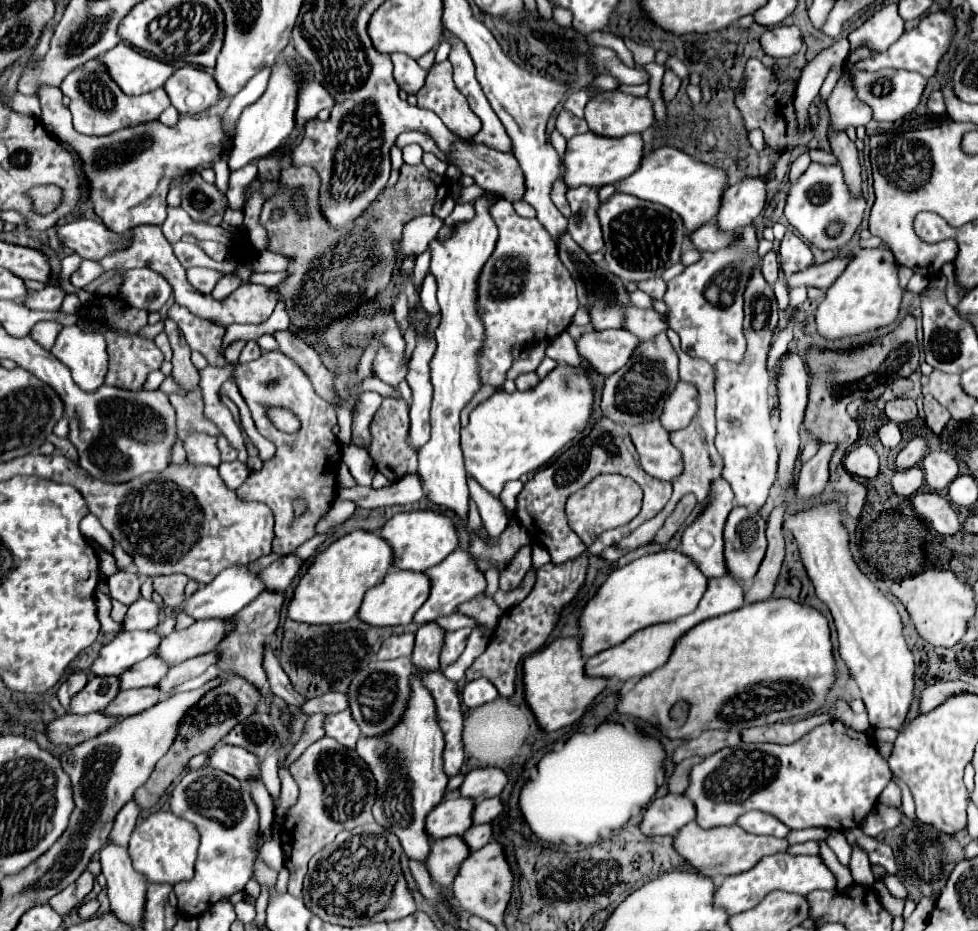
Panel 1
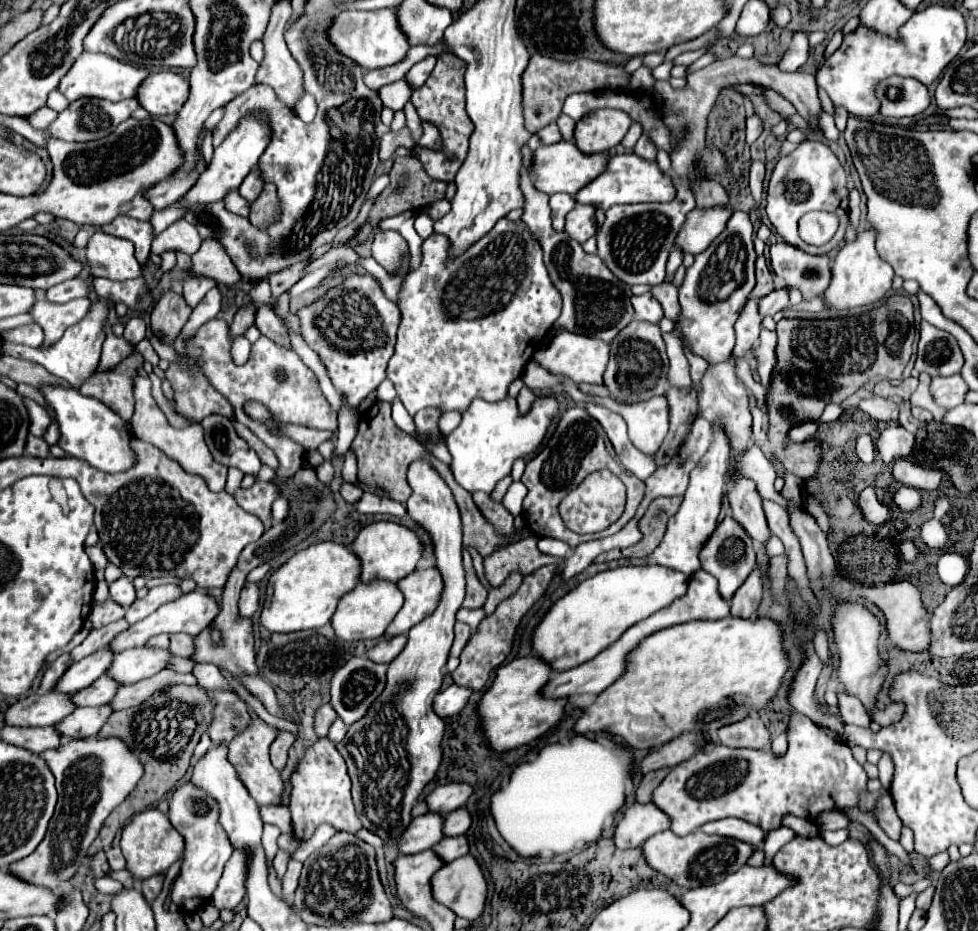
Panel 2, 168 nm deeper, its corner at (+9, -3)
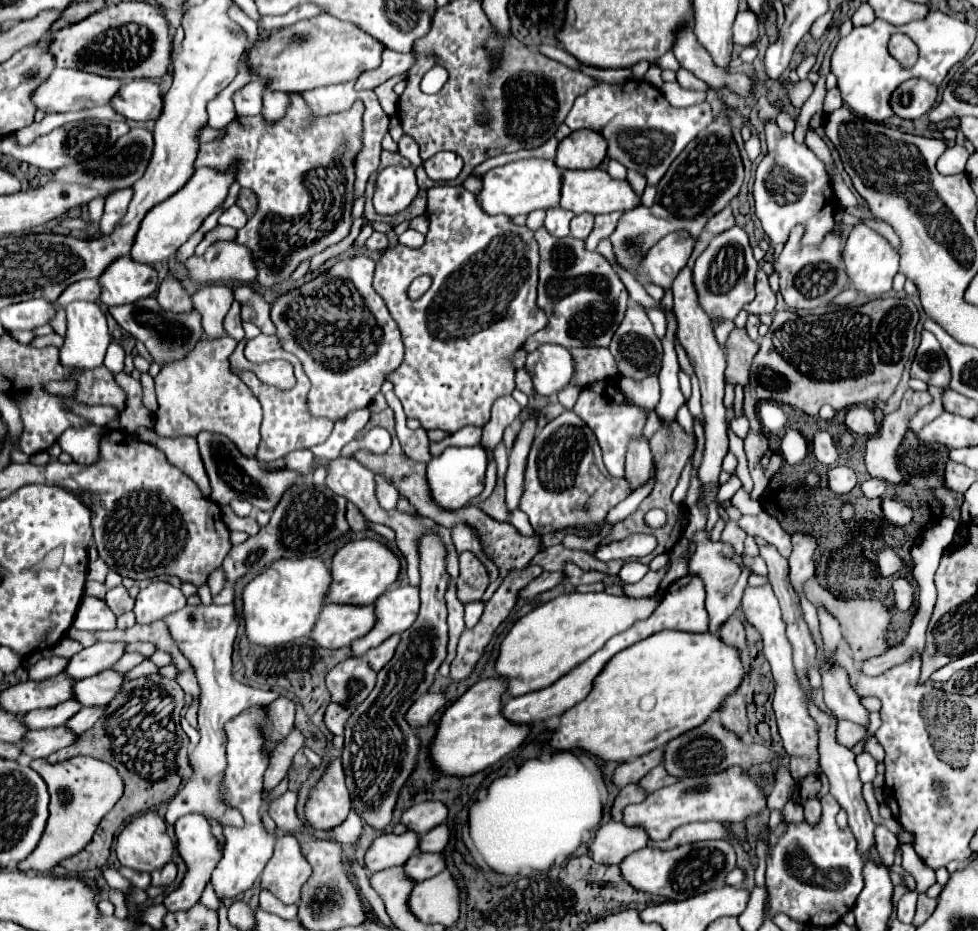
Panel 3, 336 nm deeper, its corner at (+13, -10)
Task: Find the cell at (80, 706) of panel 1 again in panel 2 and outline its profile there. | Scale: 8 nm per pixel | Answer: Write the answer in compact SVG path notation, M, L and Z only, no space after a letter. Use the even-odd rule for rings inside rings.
M56 691L32 693L6 709L4 723L12 727L46 727L64 719L70 711L74 707L70 707L68 695L58 695Z

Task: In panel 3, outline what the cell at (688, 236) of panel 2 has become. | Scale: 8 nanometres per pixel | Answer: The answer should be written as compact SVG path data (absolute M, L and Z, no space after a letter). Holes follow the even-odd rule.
M678 230L662 238L642 260L638 274L662 288L670 288L678 272L688 264L696 238L690 238L686 230Z

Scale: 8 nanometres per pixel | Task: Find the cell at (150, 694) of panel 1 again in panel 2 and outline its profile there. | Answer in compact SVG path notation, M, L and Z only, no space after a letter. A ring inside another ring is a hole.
M102 705L102 707L78 707L70 715L66 715L62 721L58 721L54 725L54 729L62 737L72 737L72 739L94 737L102 729L102 723L106 723L108 715L112 715L108 705Z

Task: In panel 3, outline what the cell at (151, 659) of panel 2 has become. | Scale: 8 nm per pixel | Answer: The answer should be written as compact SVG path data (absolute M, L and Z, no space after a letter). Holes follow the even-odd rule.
M108 668L96 676L90 676L86 680L78 680L74 686L76 700L84 706L102 706L108 704L126 682L126 676Z

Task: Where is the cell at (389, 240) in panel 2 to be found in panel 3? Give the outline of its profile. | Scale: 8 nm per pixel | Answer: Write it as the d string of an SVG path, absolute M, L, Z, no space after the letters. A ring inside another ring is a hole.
M374 232L368 240L366 240L366 248L370 252L382 252L388 248L388 238L386 234L380 234L380 232Z

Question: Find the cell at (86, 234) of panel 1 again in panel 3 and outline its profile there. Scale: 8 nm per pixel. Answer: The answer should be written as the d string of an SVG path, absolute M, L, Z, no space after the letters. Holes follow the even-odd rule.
M124 256L116 258L102 276L98 276L98 284L102 286L100 300L106 306L116 306L150 296L158 286L158 278L150 264L140 264Z

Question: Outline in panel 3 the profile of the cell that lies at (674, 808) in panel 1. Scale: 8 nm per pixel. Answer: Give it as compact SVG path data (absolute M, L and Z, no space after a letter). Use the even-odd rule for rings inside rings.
M610 820L596 830L596 838L590 844L590 856L600 864L620 864L632 852L648 846L648 842L650 842L650 836L646 834L646 830L642 830L642 826L626 826L624 822Z

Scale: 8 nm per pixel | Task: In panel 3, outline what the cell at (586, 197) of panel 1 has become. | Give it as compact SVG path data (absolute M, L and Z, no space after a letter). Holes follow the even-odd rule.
M580 214L580 216L574 216L572 222L570 222L570 234L578 240L584 240L590 230L592 230L592 224L594 224L594 216L592 214Z

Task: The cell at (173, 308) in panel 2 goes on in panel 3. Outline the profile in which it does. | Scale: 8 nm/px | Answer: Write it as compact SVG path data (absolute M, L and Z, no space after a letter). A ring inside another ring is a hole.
M168 274L164 278L164 282L158 288L156 300L164 310L170 310L174 314L186 314L192 310L192 300L190 300L188 292L184 290L184 286L180 284L180 280L176 280L174 274Z

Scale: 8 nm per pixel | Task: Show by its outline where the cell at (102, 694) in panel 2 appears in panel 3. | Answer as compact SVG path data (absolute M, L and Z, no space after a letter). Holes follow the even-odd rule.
M66 700L58 706L52 708L42 708L42 710L32 710L30 714L26 714L24 724L30 730L40 730L40 728L50 728L50 726L62 726L66 724L74 714L78 714L78 710L82 710L84 706L78 706L78 702L74 700Z

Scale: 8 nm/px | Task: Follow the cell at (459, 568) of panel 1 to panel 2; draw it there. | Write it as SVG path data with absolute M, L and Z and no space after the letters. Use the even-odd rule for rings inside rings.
M434 567L416 569L396 585L404 593L404 605L388 625L384 633L388 637L408 633L410 627L414 627L426 615L430 615L430 611L434 611L442 591L442 577L438 575L438 571L434 571Z

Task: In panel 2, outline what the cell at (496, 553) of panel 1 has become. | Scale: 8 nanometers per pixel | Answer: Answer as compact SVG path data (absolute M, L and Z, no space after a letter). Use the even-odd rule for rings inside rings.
M464 549L462 552L462 563L466 578L466 594L462 607L466 607L466 609L482 607L482 603L487 599L488 589L478 581L476 571L474 571L474 565L472 565L472 557L470 557L468 550Z

